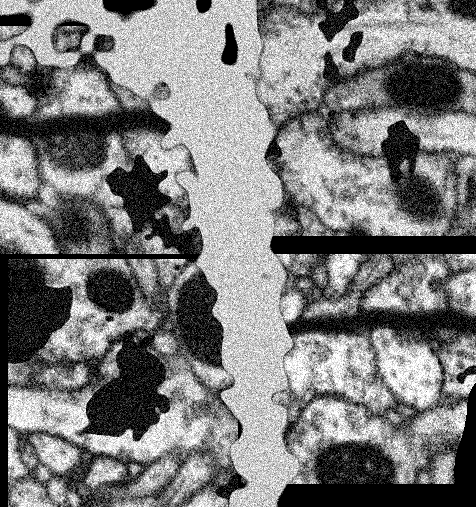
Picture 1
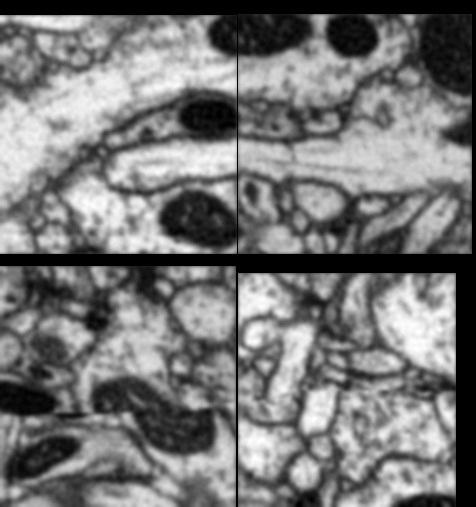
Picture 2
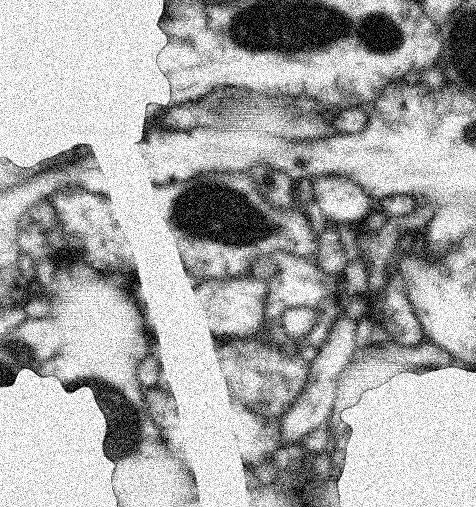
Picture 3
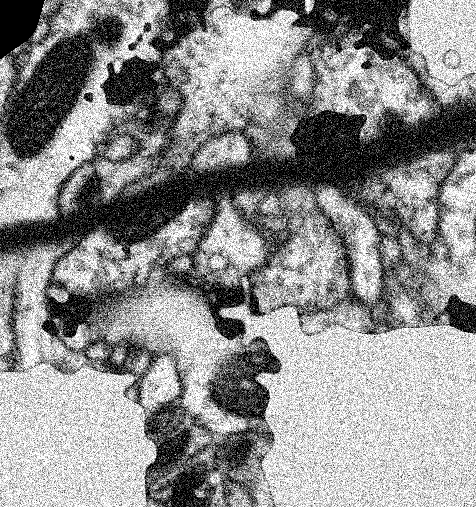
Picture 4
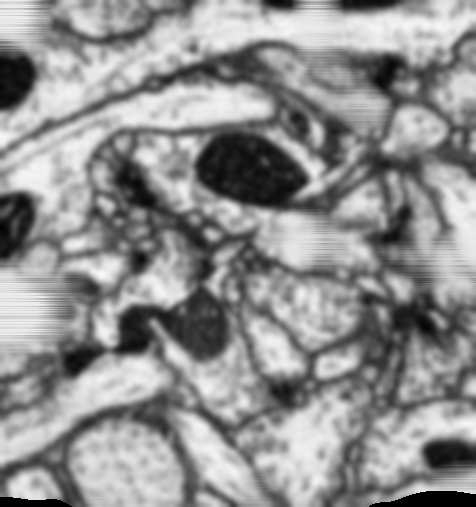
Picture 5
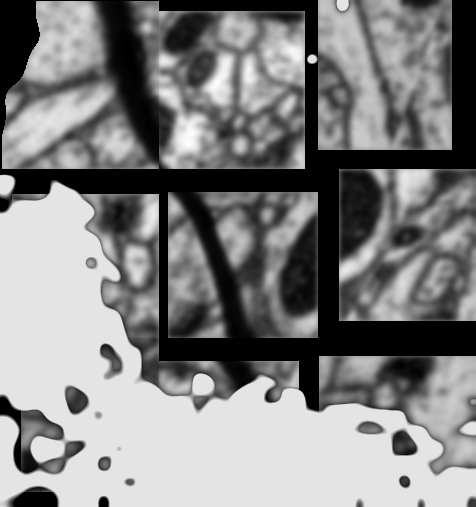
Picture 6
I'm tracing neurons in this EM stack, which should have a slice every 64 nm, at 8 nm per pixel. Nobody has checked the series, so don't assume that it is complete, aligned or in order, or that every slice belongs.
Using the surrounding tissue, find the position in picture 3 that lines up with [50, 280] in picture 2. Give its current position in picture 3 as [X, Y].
[29, 281]

